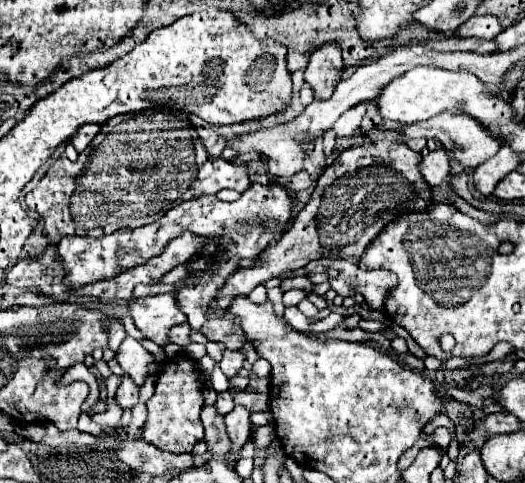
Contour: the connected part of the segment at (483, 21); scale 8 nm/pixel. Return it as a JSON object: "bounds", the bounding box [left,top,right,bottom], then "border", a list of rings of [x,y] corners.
{"bounds":[460,16,502,40],"border":[[[480,16],[476,20],[476,28],[466,28],[466,32],[460,32],[460,38],[484,38],[484,40],[492,40],[502,32],[498,20],[494,16]]]}

